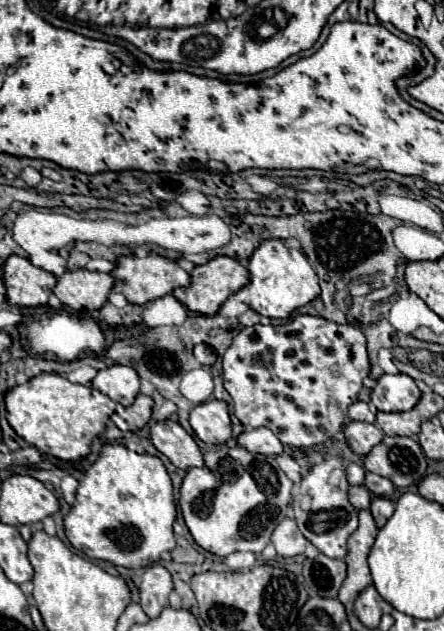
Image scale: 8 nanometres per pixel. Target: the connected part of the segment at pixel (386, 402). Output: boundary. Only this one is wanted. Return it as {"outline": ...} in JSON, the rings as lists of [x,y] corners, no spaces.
{"outline":[[[383,374],[371,390],[371,402],[381,412],[411,410],[421,398],[421,390],[407,374]]]}

